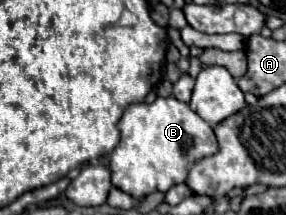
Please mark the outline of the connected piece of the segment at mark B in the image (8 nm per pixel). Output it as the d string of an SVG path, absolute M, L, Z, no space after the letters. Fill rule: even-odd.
M157 98L153 104L129 104L119 120L121 142L111 152L109 170L113 186L123 192L143 198L155 190L167 192L173 184L187 178L187 164L217 152L217 140L211 126L177 98Z

